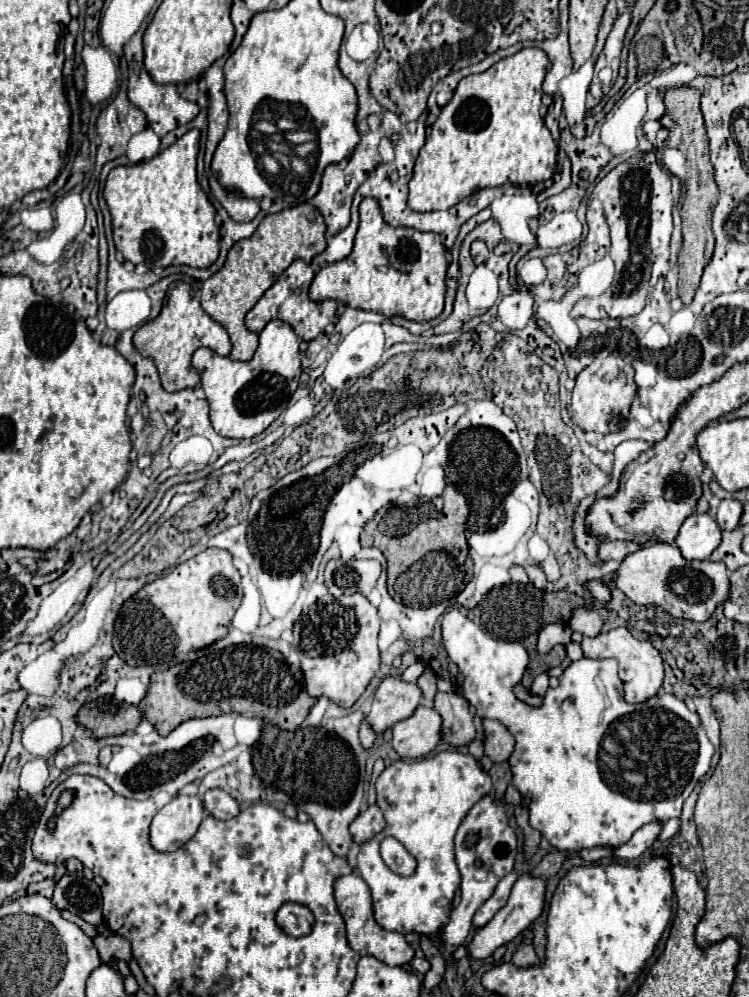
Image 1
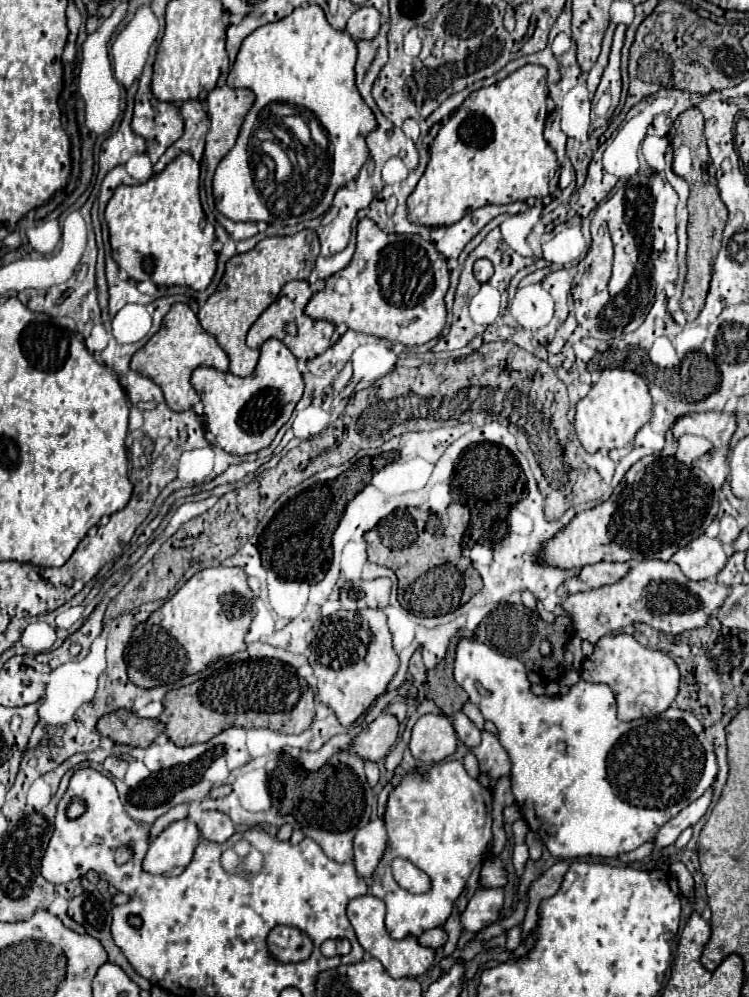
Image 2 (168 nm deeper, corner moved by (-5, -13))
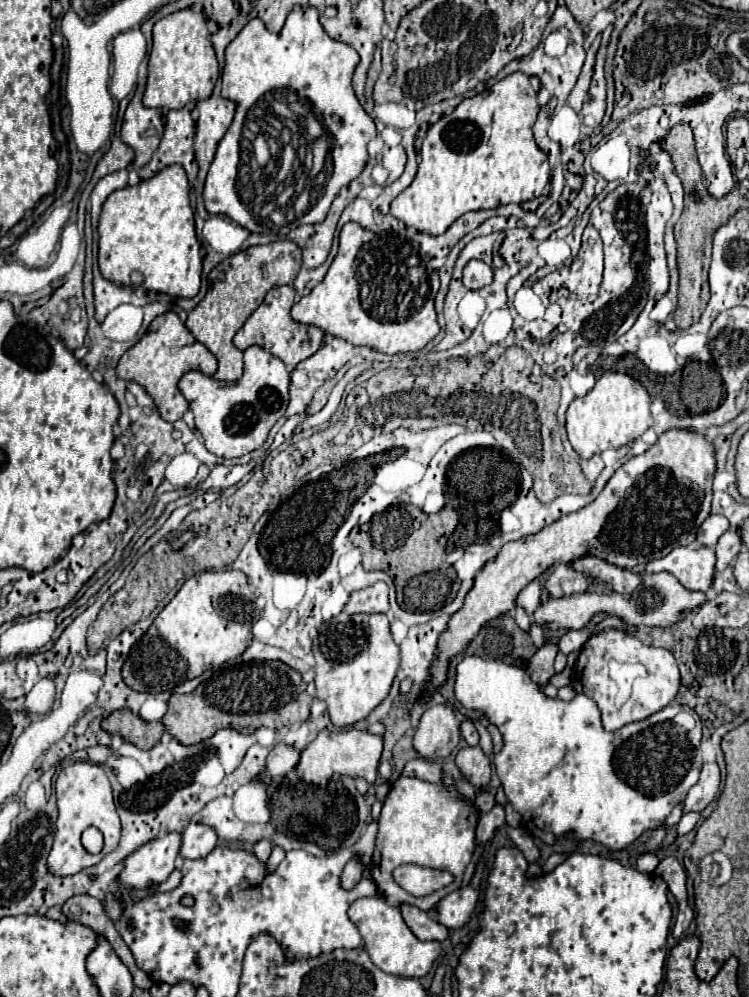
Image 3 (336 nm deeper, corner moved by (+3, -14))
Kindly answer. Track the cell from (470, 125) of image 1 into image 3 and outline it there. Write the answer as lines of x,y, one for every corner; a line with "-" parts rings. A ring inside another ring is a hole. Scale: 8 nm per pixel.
521,72
499,80
489,92
463,100
451,114
429,126
419,152
419,172
411,186
391,202
391,214
405,226
437,236
465,212
539,197
551,171
533,138
537,112
537,92
529,76

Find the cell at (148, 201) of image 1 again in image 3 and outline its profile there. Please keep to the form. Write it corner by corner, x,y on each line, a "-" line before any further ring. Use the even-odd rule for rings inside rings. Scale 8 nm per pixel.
171,164
167,168
163,168
157,176
149,178
149,180
141,180
137,186
125,186
121,190
115,190
113,194
107,196
105,204
103,204
103,210
101,210
101,216
99,216
99,270
101,274
105,274
105,278
109,278
111,282
117,282
117,284
125,284
129,286
131,280
131,272
133,270
139,270
143,274
143,288
145,290
155,290
155,292
165,292
165,294
171,294
171,296
179,296
179,298
193,298
197,292
199,292
199,286
201,286
201,244
197,240
197,234
195,234
195,218
193,218
193,210
191,210
191,202
189,202
189,180
187,180
187,174
185,174
185,168
181,164

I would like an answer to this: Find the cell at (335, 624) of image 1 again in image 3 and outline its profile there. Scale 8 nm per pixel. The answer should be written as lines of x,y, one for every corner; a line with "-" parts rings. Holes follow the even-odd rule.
337,614
325,622
311,648
315,656
317,698
329,708
331,722
339,728
365,720
389,694
399,668
399,648
391,638
385,614

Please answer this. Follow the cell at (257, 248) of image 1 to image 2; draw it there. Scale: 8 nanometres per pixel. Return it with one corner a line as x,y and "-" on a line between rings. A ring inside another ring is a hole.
313,229
299,231
289,237
267,237
259,241
251,251
235,255
227,261
225,275
217,291
205,301
197,317
201,327
213,335
219,347
229,355
229,373
237,377
247,377
253,373
259,351
245,345
245,335
249,327
259,319
259,315
277,299
281,287
293,279
307,279
315,267
319,255
319,239

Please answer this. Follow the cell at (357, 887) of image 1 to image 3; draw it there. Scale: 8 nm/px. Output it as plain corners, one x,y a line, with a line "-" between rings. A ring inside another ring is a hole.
379,896
355,900
349,906
349,918
359,928
361,938
363,938
363,948
367,950
373,964
379,966
387,974
407,976
407,978
421,978
431,970
435,958
441,952
439,942
421,942
421,940
417,940
413,936
413,932
407,928
407,924
403,922
401,910
389,906

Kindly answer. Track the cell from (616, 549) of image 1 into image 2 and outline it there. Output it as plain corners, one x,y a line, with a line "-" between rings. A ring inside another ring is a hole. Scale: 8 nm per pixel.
595,563
595,565
585,565
579,571
579,579
587,583
589,587
603,587
603,585
613,585
617,583
625,573
629,571
629,563

